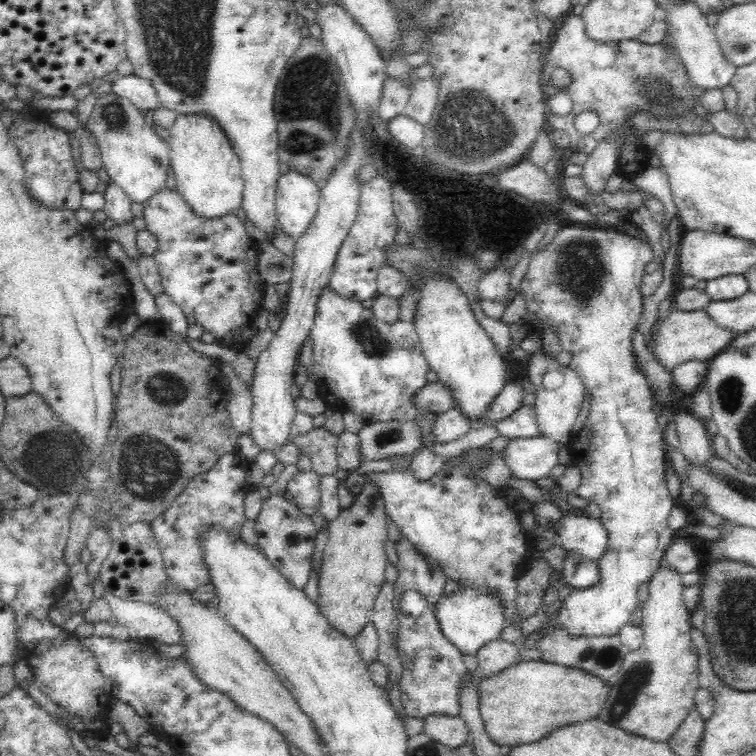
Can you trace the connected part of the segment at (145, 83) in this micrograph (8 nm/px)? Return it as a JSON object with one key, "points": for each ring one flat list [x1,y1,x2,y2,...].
{"points":[[134,73,128,76,118,77,111,83,112,92,118,96,131,100,134,107,140,111,155,110,160,107,152,81,148,78,136,76]]}

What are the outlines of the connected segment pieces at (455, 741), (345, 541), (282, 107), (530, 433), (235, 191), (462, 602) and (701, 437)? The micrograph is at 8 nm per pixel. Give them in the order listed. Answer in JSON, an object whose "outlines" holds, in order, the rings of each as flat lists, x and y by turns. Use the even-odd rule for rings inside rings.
{"outlines":[[[427,716,424,718,422,732,451,749,462,746,470,739,468,725,459,716]],[[364,482,361,492,347,509,328,522,328,540,319,568,317,607,324,618,344,636,354,638,372,620,373,606,382,584,388,563,384,552,387,538,385,502,373,482]],[[312,35,303,38,296,52,288,59,276,89,274,113,279,160,288,164,289,170,308,176,322,188,346,156,355,112,350,108,350,98,340,78,338,65,320,38]],[[522,405,516,412,513,412,508,418,497,422,494,425,500,435,509,439,522,437,535,437,541,434,536,422,534,409]],[[177,114,169,128,167,145,176,190,186,199,192,211,214,219,240,208,245,185,240,159,216,119,207,114]],[[463,588,458,592,443,595,436,602,436,618,440,630,462,654,475,655,488,641,500,637,504,627,504,603,502,597,490,588]],[[677,410,673,416,680,440,679,449,688,463,702,464,710,458,712,452,710,434,705,422,696,418,690,410]]]}

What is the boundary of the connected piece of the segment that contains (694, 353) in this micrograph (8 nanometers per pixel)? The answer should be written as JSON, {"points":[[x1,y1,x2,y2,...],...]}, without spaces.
{"points":[[672,308,666,319,658,322,654,327,649,349,658,363,671,372,676,364,682,364,682,362,692,360,708,362,718,352,731,345,734,335,729,329,720,328,714,324,705,309,684,312,684,310]]}

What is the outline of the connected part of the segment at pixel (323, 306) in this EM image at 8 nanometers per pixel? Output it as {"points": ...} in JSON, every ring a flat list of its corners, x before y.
{"points":[[326,286,320,292,316,317,309,336,314,355,312,371,318,382,320,397,343,410,351,409,368,422,415,420,424,446,437,443,437,438,432,433,432,424,436,422,438,414,418,409,412,401,414,395,428,385,426,375,429,371,429,364,425,360,421,341,412,321,399,320,396,324,386,324,376,318,372,308,364,308,360,301,344,298]]}

